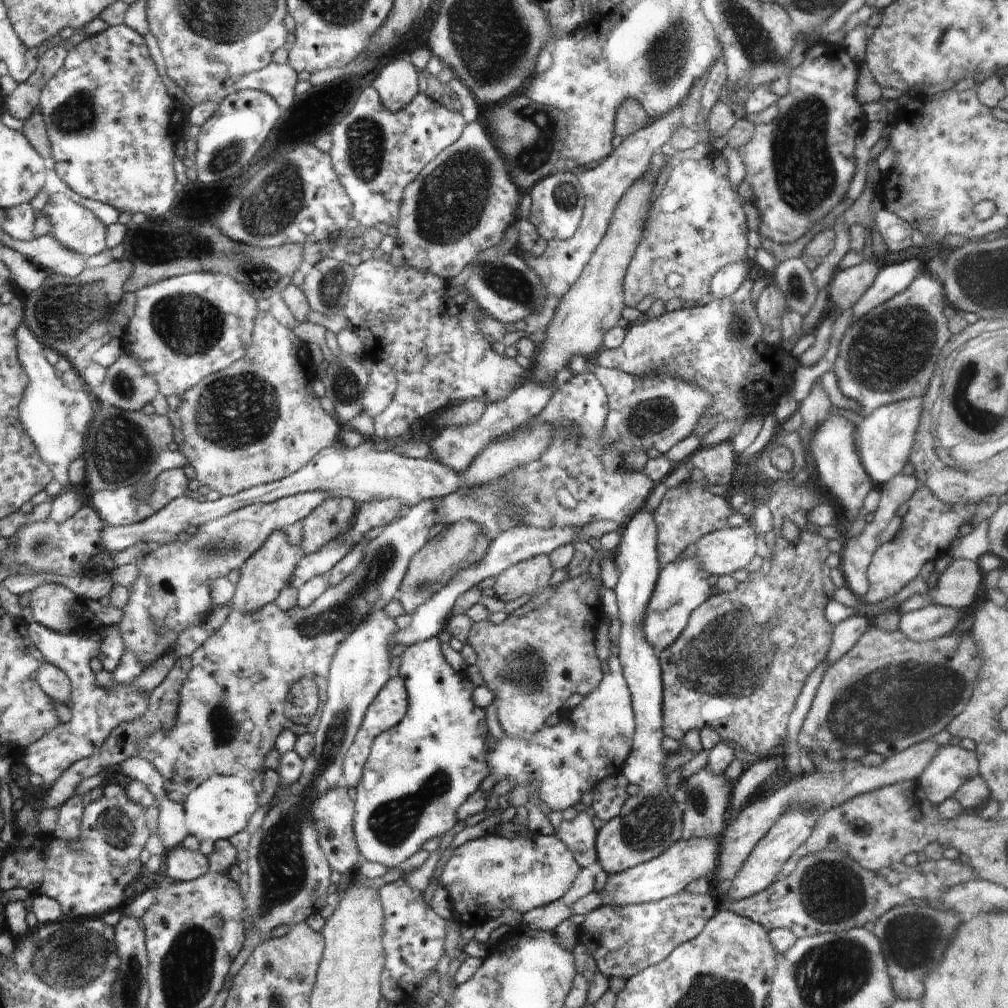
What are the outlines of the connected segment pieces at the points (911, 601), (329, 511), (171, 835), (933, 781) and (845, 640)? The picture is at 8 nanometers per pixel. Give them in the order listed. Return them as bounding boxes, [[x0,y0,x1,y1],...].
[[897,559,984,614],[298,497,358,555],[155,794,189,849],[918,745,979,806],[825,614,870,665]]

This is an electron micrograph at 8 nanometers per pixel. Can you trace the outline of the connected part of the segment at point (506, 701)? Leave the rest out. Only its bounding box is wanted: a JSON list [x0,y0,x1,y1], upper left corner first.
[467,555,605,740]

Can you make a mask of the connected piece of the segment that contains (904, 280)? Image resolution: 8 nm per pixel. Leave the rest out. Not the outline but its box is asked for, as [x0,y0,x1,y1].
[852,259,922,320]

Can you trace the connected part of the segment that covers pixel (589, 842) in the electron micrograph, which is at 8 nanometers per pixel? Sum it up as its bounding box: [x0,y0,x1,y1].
[554,811,598,868]

